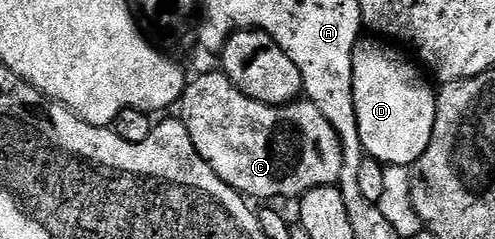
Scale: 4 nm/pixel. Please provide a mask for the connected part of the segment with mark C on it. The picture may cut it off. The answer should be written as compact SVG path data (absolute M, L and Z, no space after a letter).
M216 72L205 73L194 81L192 78L186 84L179 102L179 119L187 127L187 135L191 135L197 154L209 164L215 175L219 175L219 179L223 179L223 183L246 198L258 197L261 203L273 203L276 197L299 199L312 189L337 185L343 167L341 141L315 103L308 99L290 101L288 105L259 103L243 96L224 72Z

